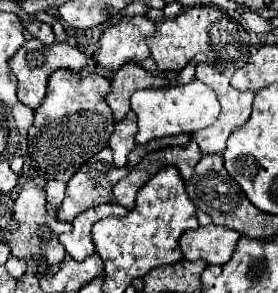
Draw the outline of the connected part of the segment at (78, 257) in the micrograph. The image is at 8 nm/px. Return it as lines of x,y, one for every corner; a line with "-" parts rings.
105,203
101,207
91,207
73,219
73,231
59,235
61,245
75,261
83,261
91,253
95,253
95,247
91,241
91,227
95,221
109,217
109,215
123,217
123,215
127,215
127,209
117,203

